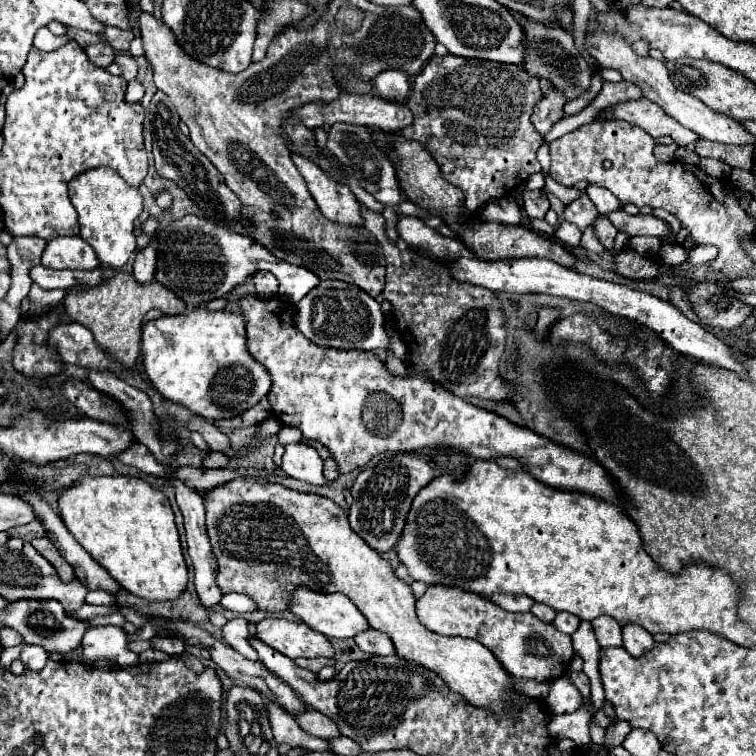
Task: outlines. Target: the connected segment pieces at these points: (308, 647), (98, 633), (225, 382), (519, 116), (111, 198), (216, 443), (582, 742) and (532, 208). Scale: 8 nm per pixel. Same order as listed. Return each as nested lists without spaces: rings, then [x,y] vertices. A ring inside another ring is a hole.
[[[266,618],[256,624],[258,632],[256,638],[260,638],[270,648],[282,652],[288,658],[316,658],[316,656],[334,656],[334,648],[328,642],[328,638],[316,630],[312,630],[304,622],[292,622],[292,620],[278,620],[278,618]]]
[[[92,626],[82,640],[82,660],[116,660],[122,668],[134,664],[134,652],[128,648],[128,634],[118,626]]]
[[[194,308],[186,314],[162,316],[158,320],[150,320],[142,326],[142,356],[144,356],[144,372],[156,390],[206,420],[234,418],[258,404],[270,388],[268,372],[264,372],[262,364],[256,364],[252,356],[246,352],[246,332],[244,332],[244,316],[230,314],[224,310],[208,312],[204,308]]]
[[[446,54],[444,58],[432,56],[422,72],[414,78],[412,92],[408,96],[408,108],[414,114],[414,122],[402,130],[400,136],[406,140],[420,142],[440,166],[444,180],[464,192],[460,210],[464,216],[474,216],[486,202],[510,194],[518,184],[526,182],[532,174],[542,172],[536,160],[536,150],[542,144],[542,134],[536,132],[530,116],[534,106],[540,102],[540,82],[516,64],[498,64],[488,60],[470,60]]]
[[[94,168],[76,176],[70,184],[70,200],[78,212],[80,238],[84,238],[96,252],[98,260],[110,268],[122,268],[136,250],[132,236],[134,220],[142,212],[142,196],[138,188],[126,184],[112,168]]]
[[[202,418],[192,420],[192,422],[188,424],[188,428],[200,432],[200,434],[204,436],[204,440],[206,440],[206,444],[210,446],[212,452],[226,452],[226,450],[230,448],[230,440],[228,440],[228,436],[226,436],[224,432],[220,432],[216,426],[204,422]]]
[[[578,708],[570,714],[556,714],[548,724],[548,734],[550,738],[556,738],[556,742],[562,738],[572,738],[578,746],[588,746],[592,744],[588,720],[590,712],[586,708]]]
[[[544,190],[524,192],[524,210],[526,210],[528,218],[544,218],[548,208],[550,208],[550,204],[548,204]]]

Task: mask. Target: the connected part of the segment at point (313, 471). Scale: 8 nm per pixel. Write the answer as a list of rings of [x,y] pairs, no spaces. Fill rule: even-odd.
[[[288,444],[284,458],[282,458],[282,470],[288,476],[306,480],[310,484],[324,484],[326,478],[322,474],[322,460],[316,452],[316,448],[308,444]]]

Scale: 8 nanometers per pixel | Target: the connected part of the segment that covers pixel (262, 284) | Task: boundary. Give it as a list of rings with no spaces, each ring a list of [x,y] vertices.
[[[258,272],[254,276],[254,282],[256,282],[256,294],[264,298],[272,298],[279,288],[278,280],[270,272]]]

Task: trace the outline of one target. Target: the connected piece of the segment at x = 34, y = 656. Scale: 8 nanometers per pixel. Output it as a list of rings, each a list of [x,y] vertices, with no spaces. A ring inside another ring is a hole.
[[[24,644],[24,650],[20,654],[20,660],[28,670],[42,670],[48,662],[48,652],[44,648],[36,648],[32,644]]]

